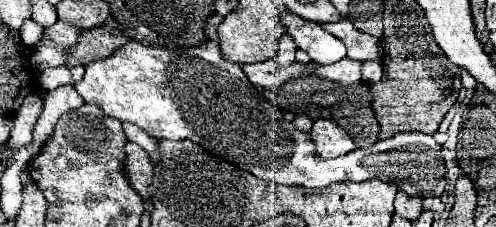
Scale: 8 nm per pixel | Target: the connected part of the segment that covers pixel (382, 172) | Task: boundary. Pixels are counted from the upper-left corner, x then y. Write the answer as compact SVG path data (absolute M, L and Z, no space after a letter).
M131 40L119 48L113 56L85 66L85 76L75 90L83 96L85 102L97 104L107 116L121 122L133 122L141 126L147 134L161 136L165 140L191 140L203 146L207 152L251 172L257 178L269 178L285 186L305 186L305 188L325 188L333 182L343 180L371 180L379 178L399 186L399 190L411 194L411 154L415 154L415 132L395 134L387 140L375 142L369 148L357 148L345 156L333 160L317 160L313 156L311 134L299 132L293 122L279 118L279 110L271 106L257 88L245 78L239 64L227 62L221 54L217 42L207 42L203 46L189 50L169 50L163 46L143 46L141 42Z

